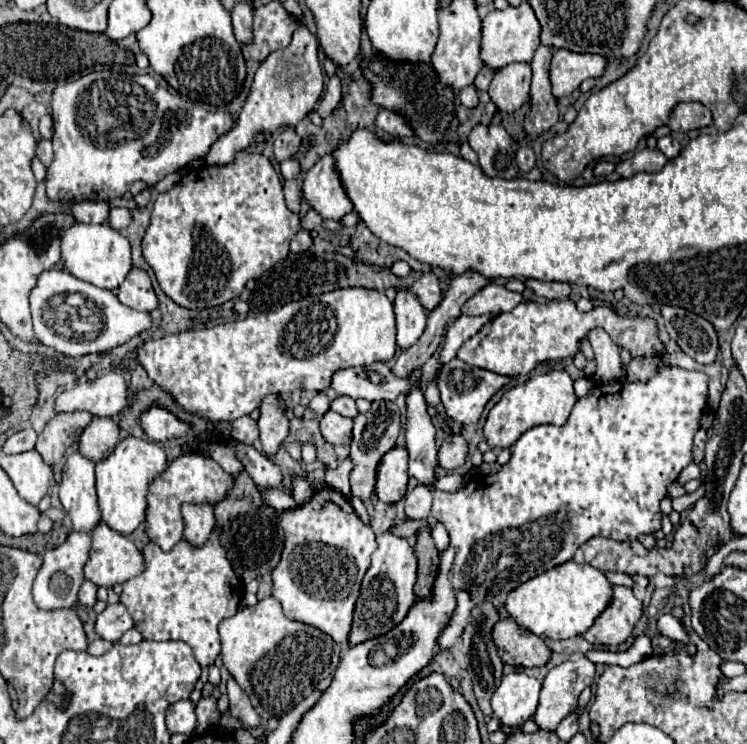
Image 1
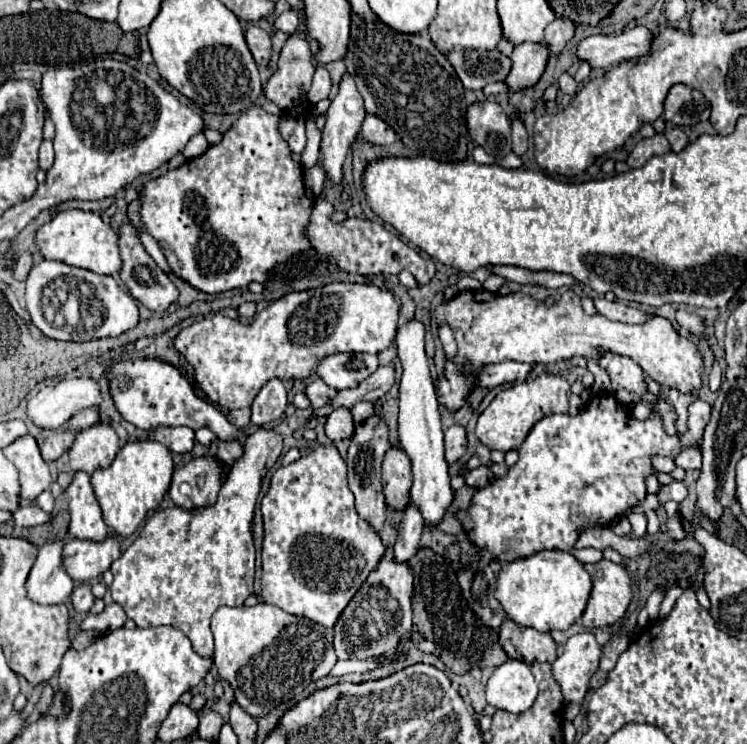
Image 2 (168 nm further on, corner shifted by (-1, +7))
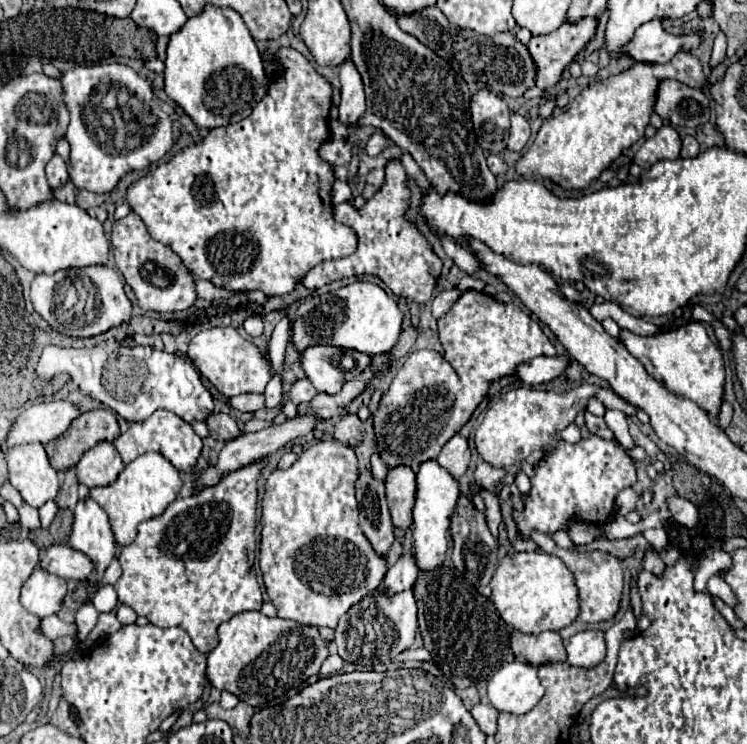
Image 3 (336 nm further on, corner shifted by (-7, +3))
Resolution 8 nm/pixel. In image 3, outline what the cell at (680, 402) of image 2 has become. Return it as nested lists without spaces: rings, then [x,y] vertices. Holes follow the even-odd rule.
[[[589,435],[577,443],[565,443],[557,439],[551,451],[539,459],[535,465],[535,475],[531,477],[531,491],[521,495],[523,511],[513,509],[513,519],[517,533],[523,539],[531,539],[533,531],[551,537],[557,531],[569,531],[573,523],[583,521],[589,525],[605,525],[615,513],[615,501],[621,489],[635,485],[635,465],[625,453],[617,439],[603,439]]]

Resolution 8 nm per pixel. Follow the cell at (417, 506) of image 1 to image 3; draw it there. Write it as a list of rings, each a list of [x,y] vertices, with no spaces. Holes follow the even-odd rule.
[[[403,553],[401,559],[393,567],[389,567],[387,577],[383,579],[381,587],[385,587],[387,593],[397,593],[397,591],[403,591],[403,589],[411,589],[415,579],[417,579],[417,573],[419,573],[419,567],[415,563],[413,553]]]

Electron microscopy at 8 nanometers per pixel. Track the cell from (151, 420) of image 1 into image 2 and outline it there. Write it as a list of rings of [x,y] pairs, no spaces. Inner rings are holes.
[[[127,357],[127,359],[117,359],[107,367],[107,381],[109,381],[109,389],[111,389],[111,397],[113,403],[117,407],[117,411],[121,413],[121,417],[129,423],[133,423],[137,429],[153,429],[157,425],[163,427],[191,427],[193,431],[197,431],[199,427],[209,427],[215,437],[223,439],[223,441],[245,441],[245,433],[241,429],[237,429],[235,425],[231,425],[227,421],[227,417],[215,409],[209,401],[201,399],[193,385],[189,383],[187,375],[183,369],[157,359],[157,357]]]

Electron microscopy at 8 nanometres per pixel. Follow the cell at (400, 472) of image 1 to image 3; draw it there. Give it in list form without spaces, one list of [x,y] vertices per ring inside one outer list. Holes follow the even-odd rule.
[[[407,465],[389,469],[387,479],[387,501],[393,517],[393,525],[407,529],[411,525],[411,509],[415,503],[415,473]]]

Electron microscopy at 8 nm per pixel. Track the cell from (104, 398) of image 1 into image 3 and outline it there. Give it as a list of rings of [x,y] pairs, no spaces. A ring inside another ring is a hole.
[[[67,399],[35,403],[17,417],[3,449],[7,451],[11,449],[11,445],[35,441],[47,445],[49,441],[55,441],[59,435],[63,435],[79,415],[79,405]]]

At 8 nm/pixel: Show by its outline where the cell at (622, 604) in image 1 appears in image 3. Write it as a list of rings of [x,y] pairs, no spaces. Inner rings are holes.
[[[535,537],[535,543],[537,543],[539,551],[561,557],[565,561],[565,565],[573,571],[575,583],[579,589],[579,601],[581,601],[579,621],[599,623],[599,621],[609,621],[617,615],[617,611],[621,607],[621,597],[623,597],[623,569],[621,569],[621,561],[617,557],[601,553],[601,551],[583,551],[583,553],[565,551],[565,549],[557,547],[557,543],[551,541],[549,537]]]

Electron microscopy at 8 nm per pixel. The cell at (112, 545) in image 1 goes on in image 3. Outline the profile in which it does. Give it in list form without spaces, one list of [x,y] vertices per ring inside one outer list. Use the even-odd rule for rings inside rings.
[[[53,545],[47,549],[43,561],[43,569],[49,573],[57,573],[67,581],[87,581],[89,573],[93,573],[95,563],[81,551],[69,545]]]

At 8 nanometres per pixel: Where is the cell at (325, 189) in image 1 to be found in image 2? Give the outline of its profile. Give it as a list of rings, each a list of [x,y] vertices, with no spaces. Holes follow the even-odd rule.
[[[345,73],[341,77],[341,83],[339,83],[339,93],[337,97],[331,101],[331,107],[327,111],[327,119],[325,119],[325,127],[323,127],[323,139],[321,139],[321,155],[319,155],[319,163],[325,167],[327,171],[327,179],[331,183],[339,183],[343,179],[343,161],[345,161],[345,155],[349,153],[359,129],[361,129],[361,123],[365,119],[365,107],[363,107],[363,97],[359,95],[357,87],[355,87],[355,81],[349,73]]]

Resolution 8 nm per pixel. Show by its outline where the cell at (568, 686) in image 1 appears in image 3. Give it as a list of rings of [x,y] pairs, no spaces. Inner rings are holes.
[[[581,631],[567,643],[567,663],[573,667],[593,669],[605,659],[603,631]]]

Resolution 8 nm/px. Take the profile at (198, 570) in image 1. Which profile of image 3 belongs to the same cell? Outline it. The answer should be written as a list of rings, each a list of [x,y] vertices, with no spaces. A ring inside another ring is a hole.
[[[265,459],[253,461],[235,473],[223,477],[215,487],[201,489],[199,493],[175,499],[159,517],[143,521],[137,527],[137,539],[123,547],[119,563],[123,575],[115,583],[119,603],[129,605],[137,615],[147,617],[157,627],[181,627],[189,633],[193,645],[201,653],[211,653],[219,643],[217,627],[239,611],[261,609],[261,589],[255,575],[255,513],[257,513],[257,479],[261,469],[267,467]]]

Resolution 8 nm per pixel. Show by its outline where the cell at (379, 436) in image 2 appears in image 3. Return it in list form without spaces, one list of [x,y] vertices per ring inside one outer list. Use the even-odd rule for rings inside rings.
[[[367,469],[359,473],[359,479],[355,483],[355,493],[359,501],[361,529],[365,537],[371,541],[373,549],[385,557],[393,543],[393,529],[395,529],[387,509],[385,483],[377,481],[371,469]]]

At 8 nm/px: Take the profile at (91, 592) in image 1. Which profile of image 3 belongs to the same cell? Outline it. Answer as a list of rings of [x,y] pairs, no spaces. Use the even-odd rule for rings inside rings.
[[[83,603],[81,607],[79,607],[79,611],[77,611],[77,639],[79,641],[83,641],[85,637],[87,637],[87,633],[95,627],[95,623],[97,623],[97,617],[99,617],[99,613],[95,611],[95,607],[93,607],[93,603]]]

